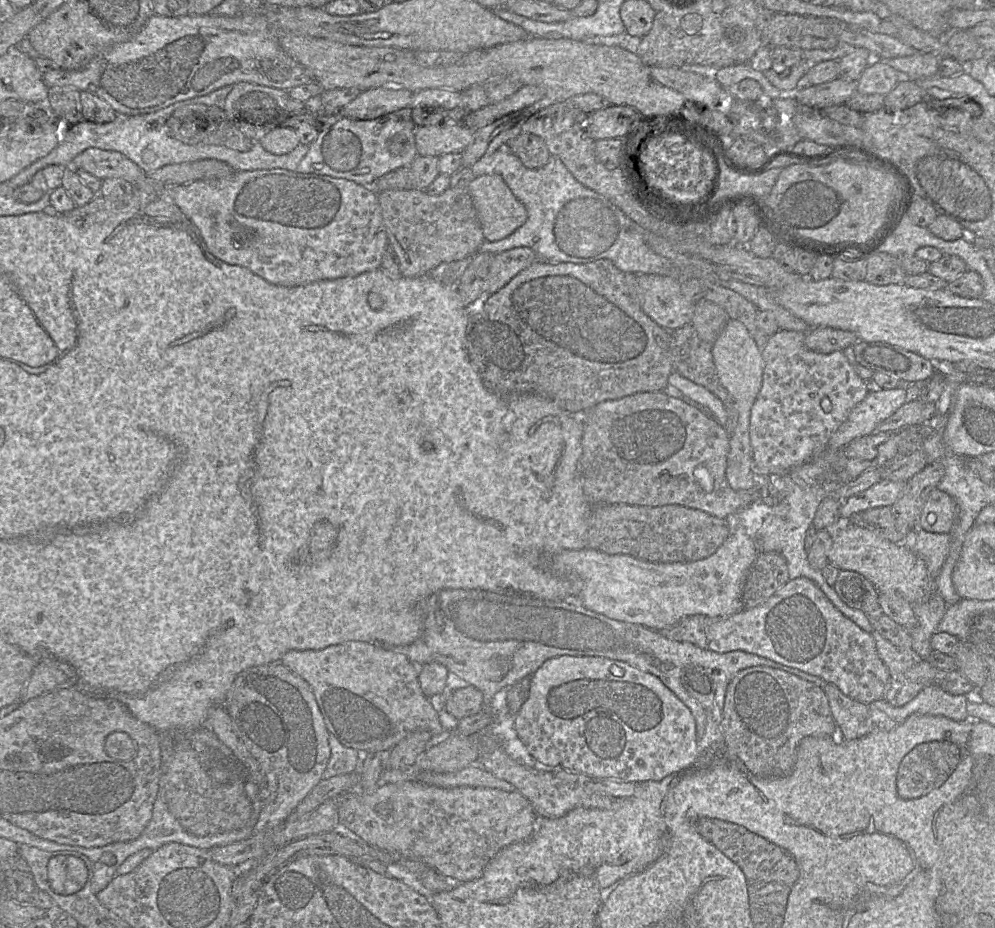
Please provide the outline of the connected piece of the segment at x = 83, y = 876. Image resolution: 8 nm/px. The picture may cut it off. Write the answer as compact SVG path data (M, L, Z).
M59 855L48 863L51 888L61 895L72 895L80 891L88 879L84 861L74 855Z

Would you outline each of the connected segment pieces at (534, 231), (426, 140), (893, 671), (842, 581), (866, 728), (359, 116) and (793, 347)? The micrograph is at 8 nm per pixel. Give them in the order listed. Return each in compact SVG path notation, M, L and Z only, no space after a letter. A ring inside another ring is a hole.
M519 120L492 139L485 154L471 167L475 177L500 175L527 211L523 225L498 241L485 240L479 251L496 255L513 248L528 247L537 254L539 261L550 264L585 264L609 259L623 272L670 276L680 281L680 267L647 245L646 230L605 197L582 185L559 157L550 154L548 162L538 169L529 169L522 164L511 151L508 141L523 132L525 120Z
M461 122L431 126L417 126L415 144L418 155L440 157L462 153L480 128L465 128Z
M873 631L871 635L875 641L876 650L889 670L889 681L884 690L882 699L892 706L903 706L913 700L925 687L937 685L945 692L952 695L966 695L978 690L973 683L957 670L944 671L933 667L927 660L922 659L912 648L899 649L878 632Z
M840 570L833 589L847 606L866 615L880 608L877 589L858 572Z
M827 683L824 692L833 719L841 731L840 739L847 741L858 739L875 728L868 705L845 695L832 683Z
M399 86L367 89L341 108L341 115L354 120L373 120L409 107L412 96L411 91Z
M778 330L775 334L769 336L766 345L762 349L762 385L751 408L749 425L750 443L752 447L752 471L755 476L785 474L792 467L812 459L817 453L827 446L833 433L843 422L845 422L851 410L866 397L870 390L869 384L859 377L843 351L836 351L830 354L822 354L811 351L807 349L804 344L805 335L806 333L803 332Z

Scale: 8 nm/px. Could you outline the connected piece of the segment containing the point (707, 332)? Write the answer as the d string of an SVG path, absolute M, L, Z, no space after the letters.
M703 298L695 303L691 324L703 341L713 345L729 320L722 307Z

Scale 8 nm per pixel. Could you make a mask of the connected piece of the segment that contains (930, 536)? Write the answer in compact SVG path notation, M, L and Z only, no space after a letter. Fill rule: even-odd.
M917 528L907 534L904 543L925 561L929 576L935 581L949 553L950 533L933 533Z

